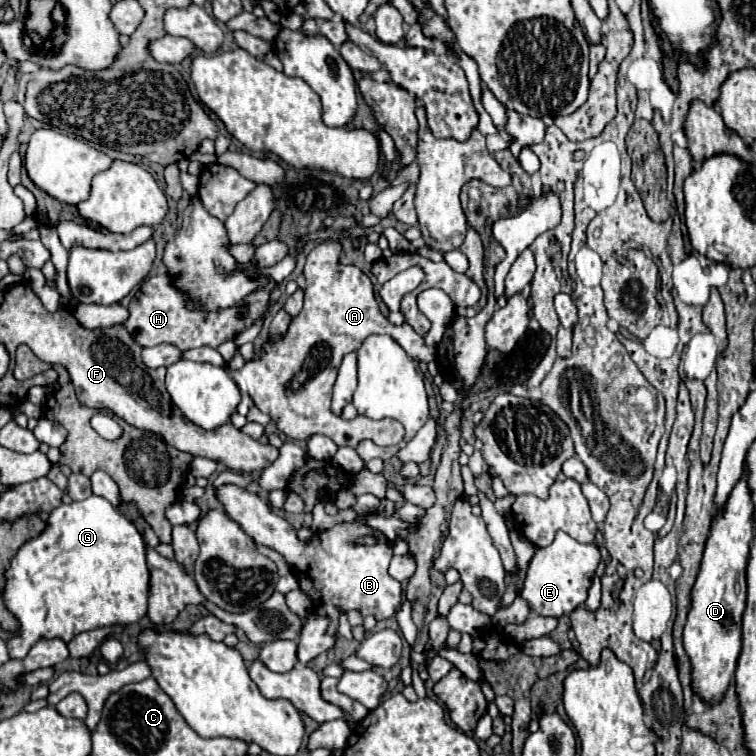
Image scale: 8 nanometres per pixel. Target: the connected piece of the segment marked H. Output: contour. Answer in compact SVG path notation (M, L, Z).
M161 271L159 275L153 275L143 281L143 285L139 287L139 291L135 293L135 297L129 303L131 315L123 325L127 327L127 331L131 331L131 335L135 335L135 341L143 347L153 347L159 343L171 343L171 345L179 347L181 351L187 351L193 347L203 347L203 345L217 347L223 341L233 339L235 333L241 333L257 317L261 317L265 313L271 289L273 287L265 287L263 291L257 291L255 295L251 295L251 299L247 299L249 317L239 319L237 309L227 309L227 311L219 311L219 313L203 313L201 309L187 309L183 295L179 295L179 291L175 291L175 287L171 287L171 277Z

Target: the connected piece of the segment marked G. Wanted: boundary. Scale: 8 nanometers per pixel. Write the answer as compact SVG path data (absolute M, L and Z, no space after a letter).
M91 495L91 497L83 499L83 501L73 501L73 503L67 503L67 505L63 503L61 507L57 507L55 511L51 511L47 529L37 539L27 541L19 549L19 553L11 559L11 567L7 571L7 585L5 585L5 591L3 591L3 599L5 599L7 609L21 623L21 629L19 629L19 633L15 633L15 639L9 639L7 641L7 649L9 649L11 659L23 659L27 655L27 651L37 641L41 641L41 639L63 639L65 643L69 643L75 635L79 635L83 631L97 629L97 627L111 627L111 625L131 625L131 623L137 623L141 617L145 617L147 615L147 599L149 599L149 583L151 583L145 555L147 555L147 545L145 545L143 535L139 533L139 529L129 521L129 517L125 513L121 513L119 509L115 509L105 497Z

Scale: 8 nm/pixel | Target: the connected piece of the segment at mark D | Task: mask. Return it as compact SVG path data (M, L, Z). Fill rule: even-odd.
M747 471L733 487L727 503L715 513L705 543L701 571L691 591L691 611L683 631L683 645L693 665L693 691L707 703L723 699L731 679L735 677L737 657L741 653L741 619L747 601L745 567L749 545L753 541L753 499L747 485Z

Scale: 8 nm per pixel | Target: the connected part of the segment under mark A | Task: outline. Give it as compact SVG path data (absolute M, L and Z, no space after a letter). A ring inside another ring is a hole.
M321 243L305 263L305 305L299 315L289 323L289 329L275 341L265 341L255 359L233 373L237 383L247 383L247 393L253 403L271 417L281 433L295 441L307 441L311 435L321 433L331 437L339 447L357 447L359 441L371 439L375 445L397 445L405 431L395 419L373 421L369 417L355 417L343 421L331 411L331 389L337 377L337 365L343 355L357 351L369 335L385 333L393 337L403 351L415 361L433 361L435 349L423 343L423 337L413 331L409 323L393 325L381 315L371 279L353 265L339 265L339 243Z

